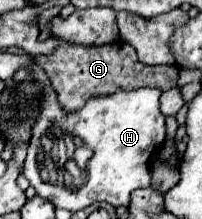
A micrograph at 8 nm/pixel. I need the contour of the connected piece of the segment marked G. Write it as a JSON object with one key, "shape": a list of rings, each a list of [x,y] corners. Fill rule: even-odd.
{"shape":[[[118,40],[106,46],[72,46],[64,44],[50,56],[36,56],[36,62],[48,74],[54,92],[58,94],[60,106],[66,112],[80,110],[94,96],[110,96],[118,90],[134,90],[142,86],[170,90],[178,86],[178,68],[176,66],[146,66],[138,62],[136,50]]]}

